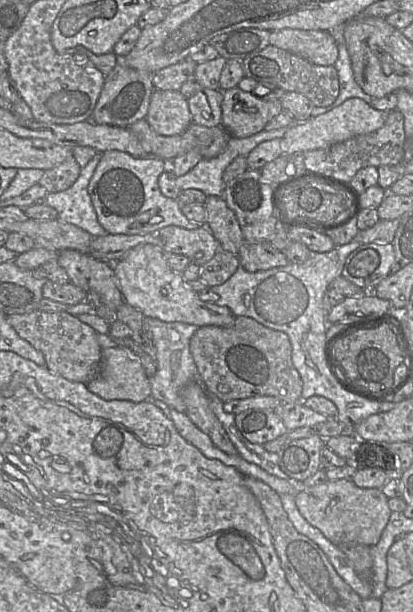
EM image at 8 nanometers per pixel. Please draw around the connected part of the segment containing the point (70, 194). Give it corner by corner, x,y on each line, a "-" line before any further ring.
102,153
96,155
81,168
80,175
68,189
48,193
44,196
44,204
54,208
58,213
57,220
78,226
93,237
106,235
106,230
99,223
88,184
100,161

